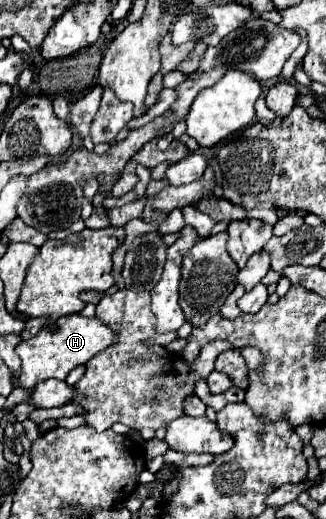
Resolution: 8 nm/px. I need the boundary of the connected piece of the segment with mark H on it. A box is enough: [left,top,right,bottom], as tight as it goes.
[16,314,114,390]

